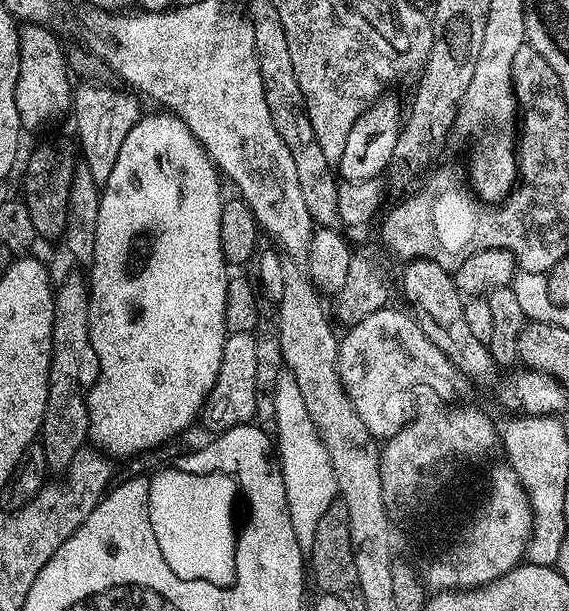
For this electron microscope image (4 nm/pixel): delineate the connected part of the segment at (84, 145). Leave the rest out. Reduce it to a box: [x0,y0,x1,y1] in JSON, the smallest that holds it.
[71,82,143,186]

